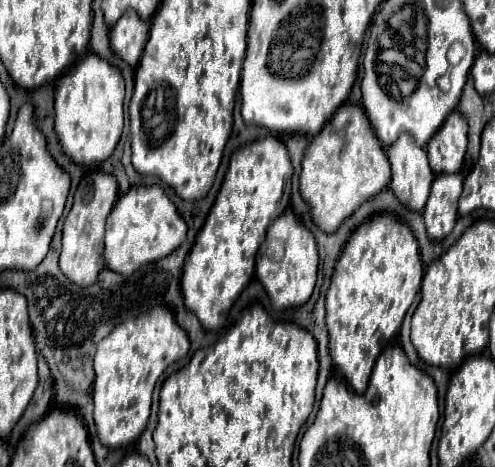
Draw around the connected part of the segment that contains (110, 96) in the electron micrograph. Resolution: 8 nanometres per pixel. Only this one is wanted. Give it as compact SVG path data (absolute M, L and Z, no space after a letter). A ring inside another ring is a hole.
M98 55L80 59L56 87L56 121L54 131L64 155L76 165L96 167L116 149L124 127L124 79L122 73L104 63Z

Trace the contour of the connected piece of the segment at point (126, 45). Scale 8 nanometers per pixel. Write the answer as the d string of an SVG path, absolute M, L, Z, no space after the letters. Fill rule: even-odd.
M128 11L110 29L110 39L112 51L116 51L116 55L120 55L134 69L140 61L144 43L148 39L148 25L140 21L136 11Z

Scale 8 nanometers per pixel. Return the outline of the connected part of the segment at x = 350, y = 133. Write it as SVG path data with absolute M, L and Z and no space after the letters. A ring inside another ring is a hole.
M344 103L336 115L330 119L330 123L312 139L310 147L304 153L302 159L302 173L300 173L300 195L302 199L308 203L312 217L316 219L316 225L322 231L336 231L336 227L340 227L340 223L344 223L344 219L348 219L348 215L352 215L352 211L356 211L356 207L360 207L360 203L376 197L380 191L384 191L388 187L388 179L392 177L390 167L388 167L388 157L386 151L382 147L382 143L376 139L370 123L368 123L368 115L364 115L364 109L360 105L354 103Z

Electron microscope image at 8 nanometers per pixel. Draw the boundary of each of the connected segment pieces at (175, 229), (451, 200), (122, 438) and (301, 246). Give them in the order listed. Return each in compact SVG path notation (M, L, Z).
M160 185L130 187L130 191L118 199L108 215L104 261L110 271L132 275L132 271L140 269L144 263L170 255L176 247L180 247L180 243L184 243L184 239L186 223Z
M460 173L454 175L436 175L428 203L424 207L424 225L430 241L442 241L456 223L458 197L462 193L464 177Z
M158 305L134 319L116 325L108 337L98 343L94 355L94 425L104 447L126 447L134 443L148 425L152 393L158 377L168 365L186 357L190 341L186 331L176 323L170 309Z
M292 211L280 215L266 233L264 243L260 245L256 259L256 279L266 289L274 309L302 307L314 291L318 269L318 251L312 233L294 217Z

